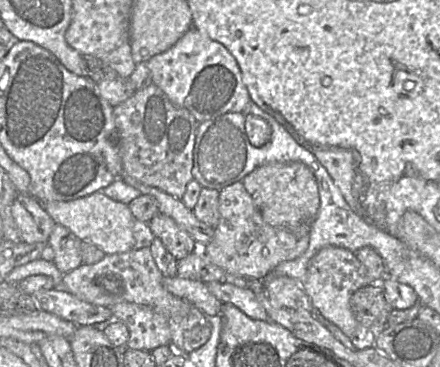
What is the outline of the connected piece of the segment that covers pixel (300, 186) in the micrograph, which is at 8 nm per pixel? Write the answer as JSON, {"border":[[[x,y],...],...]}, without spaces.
{"border":[[[269,163],[246,175],[242,183],[260,211],[263,220],[271,226],[295,229],[310,227],[320,206],[319,190],[312,170],[304,163]]]}

